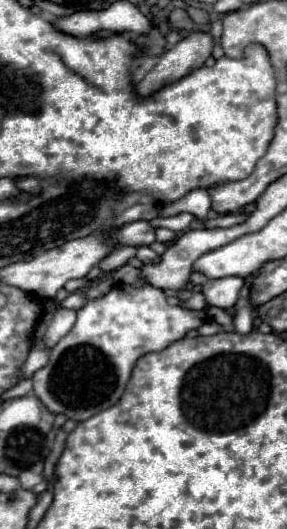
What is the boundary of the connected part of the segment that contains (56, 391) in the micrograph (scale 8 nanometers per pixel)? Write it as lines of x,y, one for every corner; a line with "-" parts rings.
117,284
109,294
87,302
77,312
77,322
67,336
59,340
59,344
51,350
47,366
33,374
33,392
43,402
43,406
53,414
63,414
69,420
83,422
101,410
115,406
125,392
129,376
133,372
135,362
149,352
161,352
165,346
187,336
189,330
203,326
207,320
205,310
185,310
183,306
169,304
163,290
153,286
129,286

